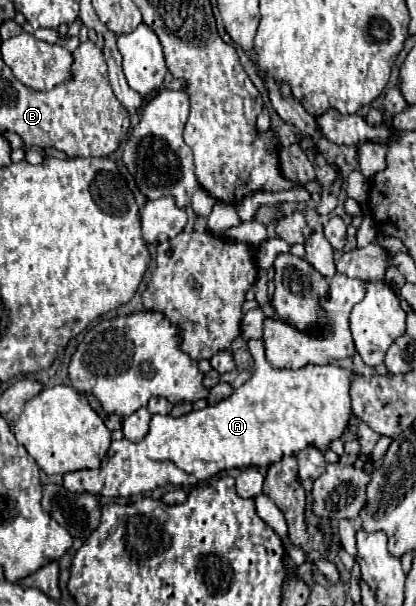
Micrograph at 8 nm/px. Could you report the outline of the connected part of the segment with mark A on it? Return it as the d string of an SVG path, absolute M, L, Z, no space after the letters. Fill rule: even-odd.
M248 340L250 354L254 358L254 374L248 382L244 382L238 390L232 392L230 398L206 406L204 410L194 410L180 418L170 414L154 414L150 422L148 434L140 442L130 442L126 438L114 440L110 446L116 450L108 452L106 462L94 470L76 470L64 474L64 488L70 492L90 492L94 496L106 498L128 498L136 494L150 492L160 486L192 486L202 480L216 476L218 472L232 468L248 468L248 466L270 466L282 456L292 456L300 452L304 446L314 444L322 452L328 450L330 440L340 438L350 418L350 374L338 366L316 366L308 364L298 370L278 370L264 356L264 340Z

